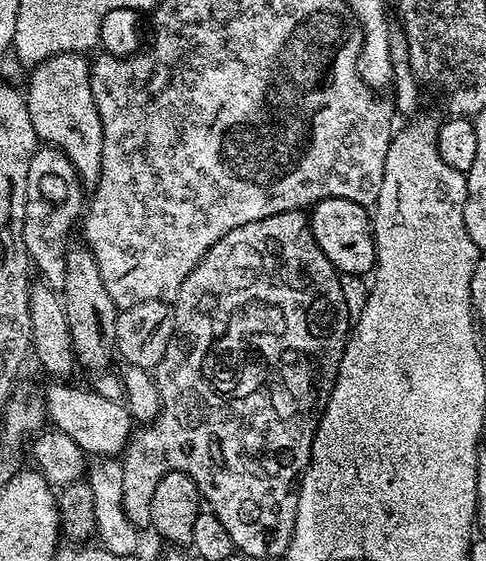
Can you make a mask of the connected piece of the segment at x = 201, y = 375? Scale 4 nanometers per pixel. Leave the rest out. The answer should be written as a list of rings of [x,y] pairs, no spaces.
[[[301,209],[281,211],[281,215],[269,215],[269,219],[245,223],[245,227],[229,231],[229,235],[225,235],[199,260],[198,267],[187,276],[173,302],[173,328],[167,339],[165,355],[161,355],[153,370],[159,392],[158,404],[161,406],[158,417],[147,427],[147,437],[143,437],[143,453],[139,453],[139,445],[128,444],[121,461],[124,471],[123,509],[134,525],[147,527],[151,524],[151,485],[143,485],[143,481],[135,477],[135,469],[139,469],[139,465],[147,465],[147,457],[151,457],[151,445],[159,449],[159,457],[155,457],[155,461],[167,461],[167,465],[187,465],[187,474],[201,487],[204,502],[211,497],[299,497],[299,482],[307,462],[311,460],[313,435],[329,403],[329,395],[335,386],[337,371],[353,328],[353,311],[351,315],[347,307],[347,293],[339,280],[339,270],[329,263],[329,259],[325,259],[325,251],[321,251],[317,239],[311,234],[310,216]]]

